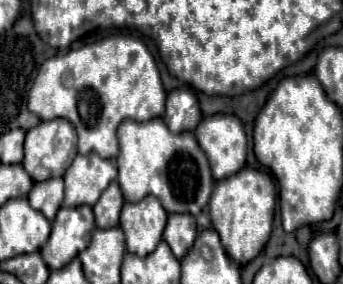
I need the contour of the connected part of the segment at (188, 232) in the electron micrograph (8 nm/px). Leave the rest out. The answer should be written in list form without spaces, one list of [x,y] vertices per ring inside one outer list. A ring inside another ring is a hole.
[[[170,214],[168,226],[164,230],[164,240],[168,242],[172,254],[176,258],[182,258],[188,248],[194,244],[194,238],[198,236],[198,222],[190,214]]]

